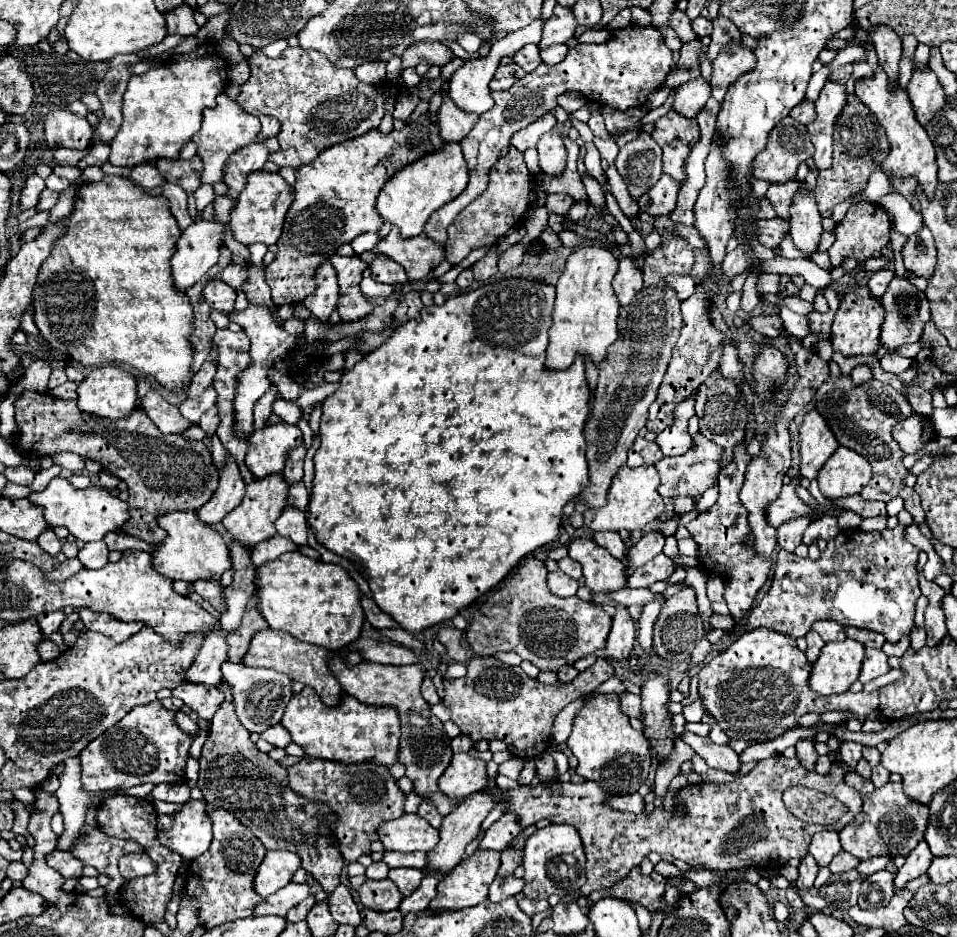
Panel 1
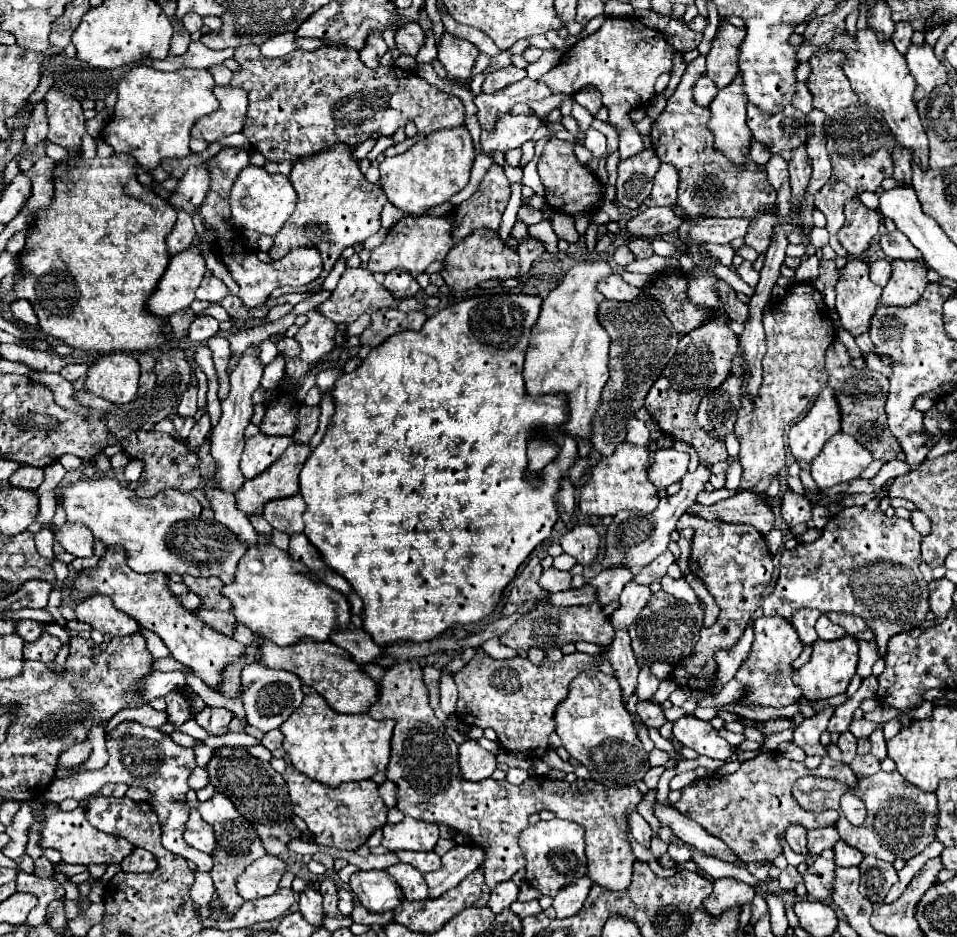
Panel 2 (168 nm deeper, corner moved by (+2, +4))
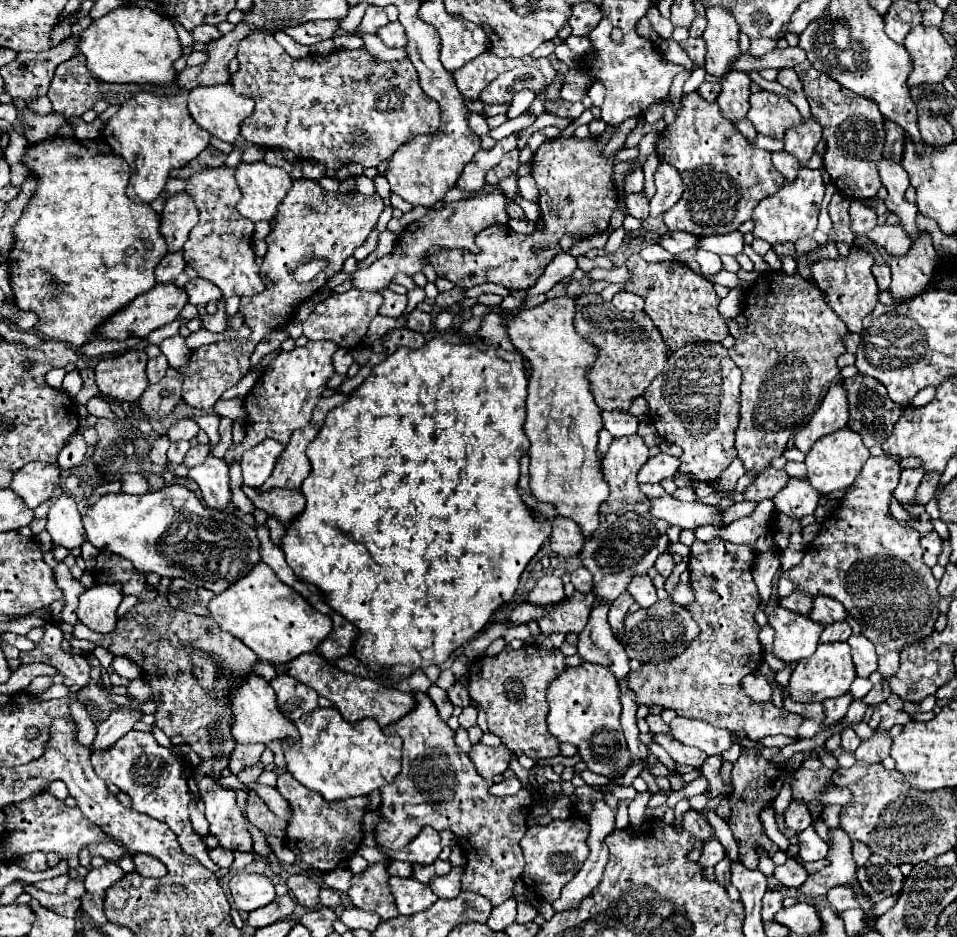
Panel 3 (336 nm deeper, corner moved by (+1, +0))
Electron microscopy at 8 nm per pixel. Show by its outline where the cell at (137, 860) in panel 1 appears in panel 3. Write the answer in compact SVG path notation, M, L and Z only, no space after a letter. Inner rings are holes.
M136 853L134 855L134 863L136 863L136 873L140 873L142 877L164 877L166 875L166 865L150 855L142 855Z

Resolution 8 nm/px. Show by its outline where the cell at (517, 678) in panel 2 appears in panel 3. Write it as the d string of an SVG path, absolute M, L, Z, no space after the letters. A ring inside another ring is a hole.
M534 645L518 651L504 647L498 655L480 657L470 665L470 697L488 711L490 733L500 737L518 757L528 755L534 761L540 761L560 753L560 741L546 727L546 687L564 669L564 655L560 651L548 651Z

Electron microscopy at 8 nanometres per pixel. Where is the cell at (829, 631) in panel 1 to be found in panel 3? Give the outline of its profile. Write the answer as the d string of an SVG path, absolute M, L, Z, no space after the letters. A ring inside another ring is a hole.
M838 621L834 625L826 625L820 641L822 643L834 643L834 641L848 641L852 635L852 627L846 621Z

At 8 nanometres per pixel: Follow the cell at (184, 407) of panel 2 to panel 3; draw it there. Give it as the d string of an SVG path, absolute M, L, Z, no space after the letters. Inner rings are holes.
M180 419L176 425L172 425L166 431L166 437L170 439L170 443L178 443L178 441L190 441L196 437L198 433L198 425L192 419Z

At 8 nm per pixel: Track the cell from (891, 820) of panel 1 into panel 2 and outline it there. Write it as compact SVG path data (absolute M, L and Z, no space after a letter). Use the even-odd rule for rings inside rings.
M877 771L871 777L865 777L859 781L857 789L853 791L867 807L867 819L861 827L851 825L845 815L839 817L837 821L837 831L841 835L841 839L847 845L853 845L855 849L859 849L863 855L873 855L877 859L889 861L893 863L895 859L911 859L917 853L921 853L921 849L925 849L933 839L935 839L935 819L937 819L937 797L935 793L925 793L921 789L917 789L915 785L907 783L897 771L893 773L885 773L885 771ZM903 799L907 805L913 805L911 809L907 807L907 811L903 809L891 809L891 803Z

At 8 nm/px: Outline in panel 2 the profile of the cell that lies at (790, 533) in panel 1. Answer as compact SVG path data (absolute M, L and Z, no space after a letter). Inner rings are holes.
M787 491L783 495L781 515L789 527L795 527L799 523L809 523L811 521L811 503L805 497L801 497L793 491Z

